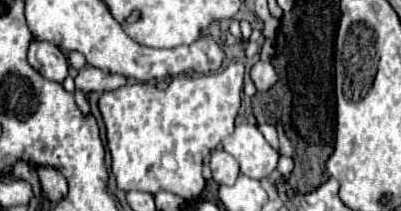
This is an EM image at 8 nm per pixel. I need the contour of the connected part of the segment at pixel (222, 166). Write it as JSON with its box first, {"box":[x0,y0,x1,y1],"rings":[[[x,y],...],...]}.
{"box":[210,148,238,186],"rings":[[[222,148],[212,152],[210,158],[210,168],[212,168],[212,178],[218,184],[226,184],[232,186],[238,178],[238,162],[234,160],[234,156],[230,156],[228,152],[224,152]]]}

